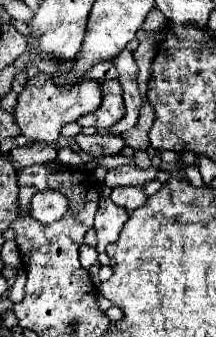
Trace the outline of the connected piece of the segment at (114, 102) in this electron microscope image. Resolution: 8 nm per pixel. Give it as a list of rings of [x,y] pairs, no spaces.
[[[105,80],[101,82],[101,90],[103,90],[103,102],[101,106],[91,112],[91,114],[85,114],[81,116],[77,122],[81,126],[95,126],[95,128],[109,128],[113,126],[115,122],[121,120],[123,116],[123,90],[119,86],[117,80]]]

